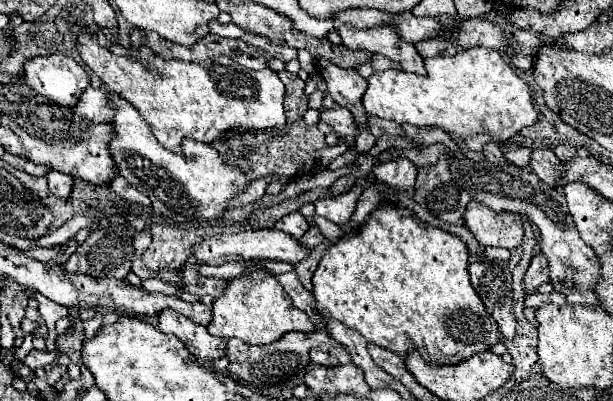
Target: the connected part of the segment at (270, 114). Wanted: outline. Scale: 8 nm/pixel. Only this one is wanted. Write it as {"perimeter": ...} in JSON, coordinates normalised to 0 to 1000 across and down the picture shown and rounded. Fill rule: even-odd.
{"perimeter":[[[131,80],[131,110],[124,115],[137,160],[147,165],[183,229],[209,249],[245,309],[254,349],[281,379],[294,379],[300,344],[349,354],[369,324],[463,319],[463,209],[440,170],[408,175],[372,140],[349,140],[330,160],[287,145],[268,150],[238,115],[225,120],[222,145],[189,140],[163,115],[147,80]]]}

